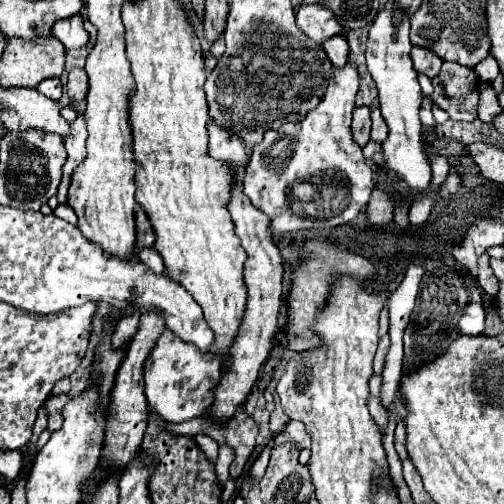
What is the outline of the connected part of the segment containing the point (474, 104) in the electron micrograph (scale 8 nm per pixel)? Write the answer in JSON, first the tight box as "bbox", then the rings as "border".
{"bbox":[432,62,480,122],"border":[[[444,62],[440,72],[432,78],[434,94],[432,100],[448,112],[450,120],[474,122],[480,98],[480,84],[474,68],[458,62]]]}

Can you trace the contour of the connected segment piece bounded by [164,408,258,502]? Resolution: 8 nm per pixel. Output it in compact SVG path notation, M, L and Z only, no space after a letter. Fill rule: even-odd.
M240 408L236 412L236 416L224 424L218 426L214 422L210 422L206 416L198 416L196 420L188 420L188 422L180 422L180 424L166 424L168 432L172 434L184 434L184 436L196 436L200 432L212 436L218 444L226 444L234 450L236 460L232 460L230 464L230 480L226 482L226 488L222 492L222 500L230 500L230 496L234 494L236 488L236 478L244 472L244 466L254 450L254 438L258 434L258 426L254 424L252 418L248 418L248 414L244 412L244 408Z

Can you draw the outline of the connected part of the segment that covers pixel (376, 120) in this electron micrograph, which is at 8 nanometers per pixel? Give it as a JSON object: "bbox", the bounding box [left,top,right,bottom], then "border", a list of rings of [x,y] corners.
{"bbox":[372,110,386,140],"border":[[[372,110],[372,140],[384,140],[386,138],[386,124],[384,124],[384,118],[380,114],[380,110]]]}

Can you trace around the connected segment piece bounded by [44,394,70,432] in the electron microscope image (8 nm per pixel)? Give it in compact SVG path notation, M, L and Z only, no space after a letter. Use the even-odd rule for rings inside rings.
M58 394L58 396L50 396L44 406L48 412L48 430L56 432L62 426L62 408L64 404L70 400L68 394Z

